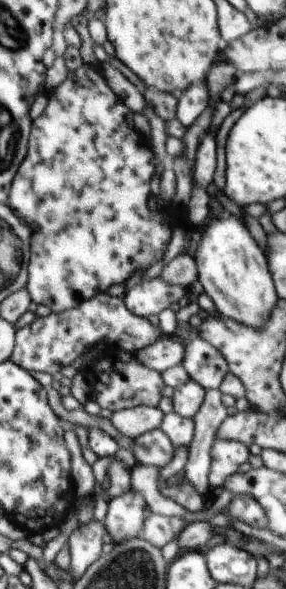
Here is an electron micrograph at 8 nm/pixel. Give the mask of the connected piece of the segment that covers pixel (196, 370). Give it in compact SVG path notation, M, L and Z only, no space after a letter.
M196 333L184 342L184 354L180 363L188 376L205 391L219 389L229 366L220 351Z

